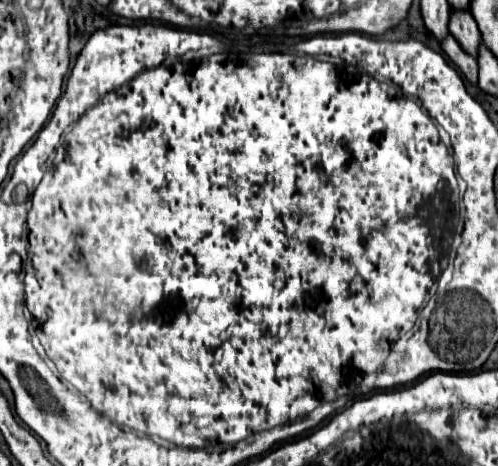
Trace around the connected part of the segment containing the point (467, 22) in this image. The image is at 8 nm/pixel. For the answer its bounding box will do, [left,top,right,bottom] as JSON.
[449,12,481,58]

